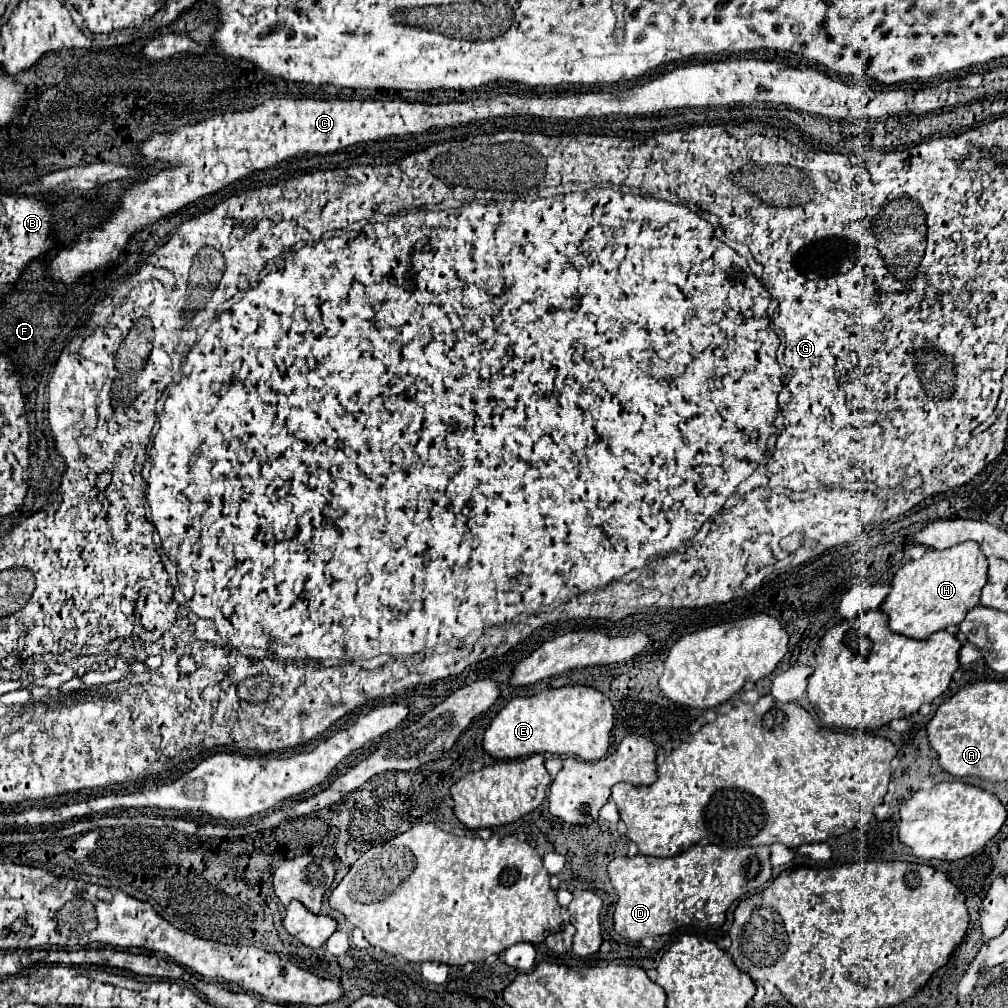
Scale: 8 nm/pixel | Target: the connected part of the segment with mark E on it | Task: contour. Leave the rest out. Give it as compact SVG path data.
M589 686L551 688L535 696L513 698L489 724L483 748L495 758L523 758L531 754L579 756L581 760L601 760L609 748L613 728L613 706L599 690Z

